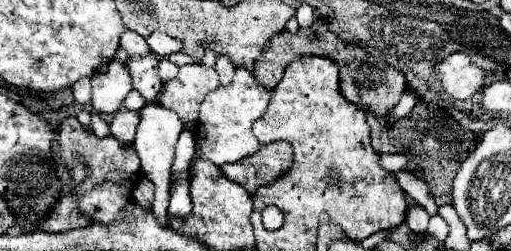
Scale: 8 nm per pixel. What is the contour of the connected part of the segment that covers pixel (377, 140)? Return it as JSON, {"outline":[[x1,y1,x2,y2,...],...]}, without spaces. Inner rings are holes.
{"outline":[[417,101,407,117,393,123,393,129,385,129,385,117,379,119,367,113,367,123,371,125,371,145,379,155,397,153,409,157,405,171,411,171,419,179,427,181,429,193,433,195,437,205,451,205,453,177,457,175,457,169,461,169,463,157,469,157,473,147,477,147,477,137,457,125,445,109,427,105,429,103,425,101]]}

